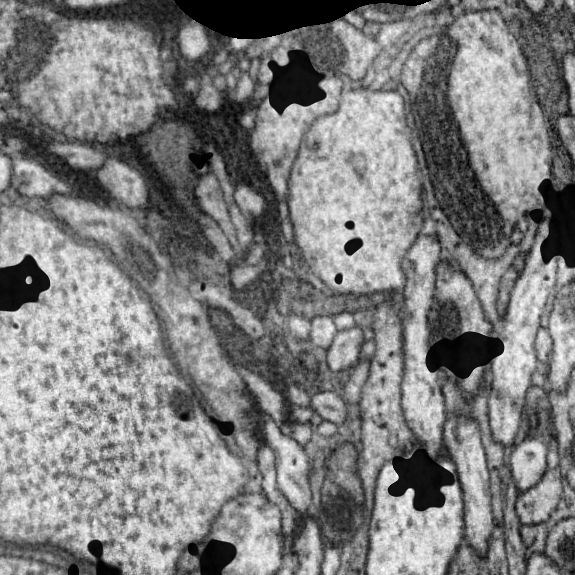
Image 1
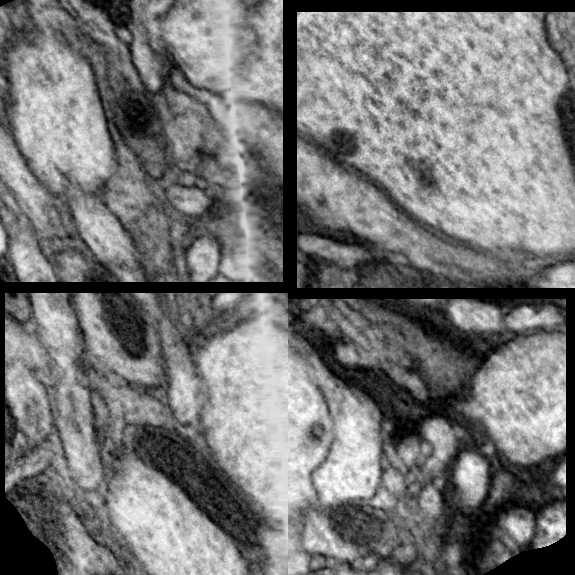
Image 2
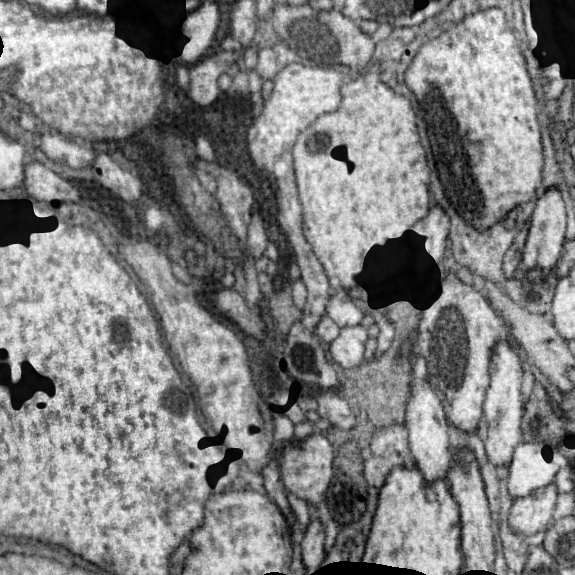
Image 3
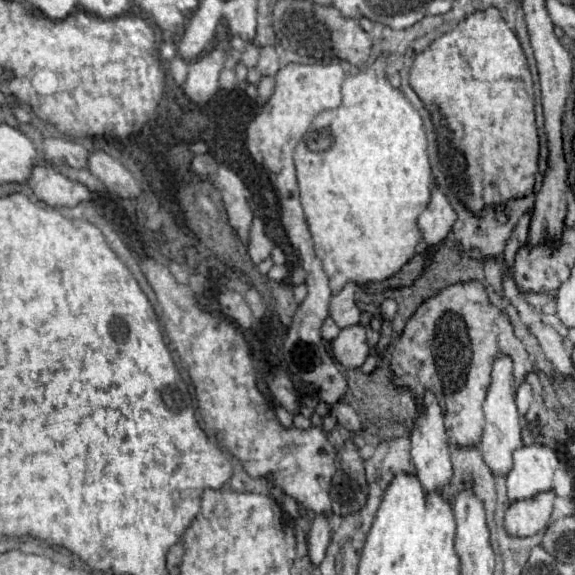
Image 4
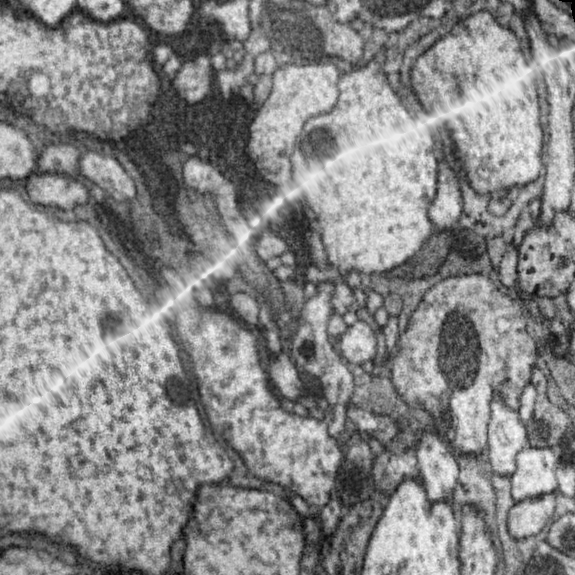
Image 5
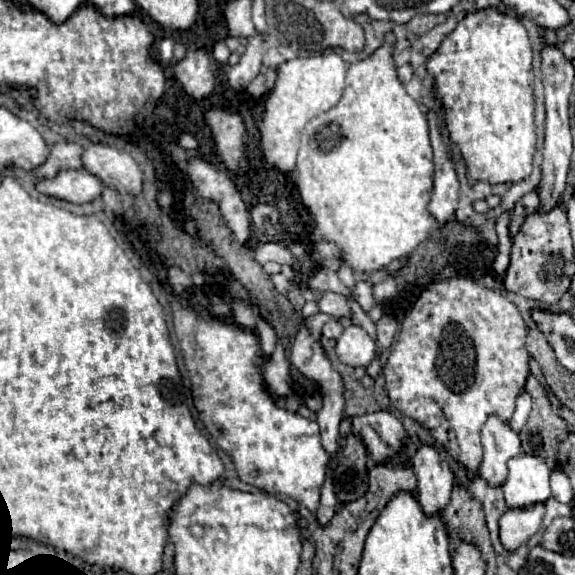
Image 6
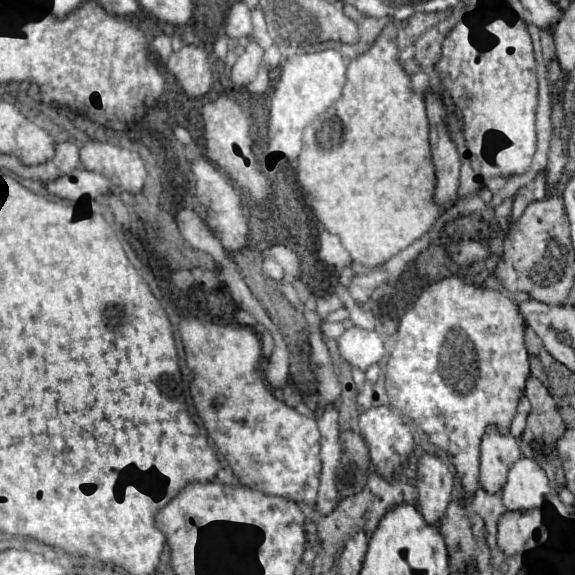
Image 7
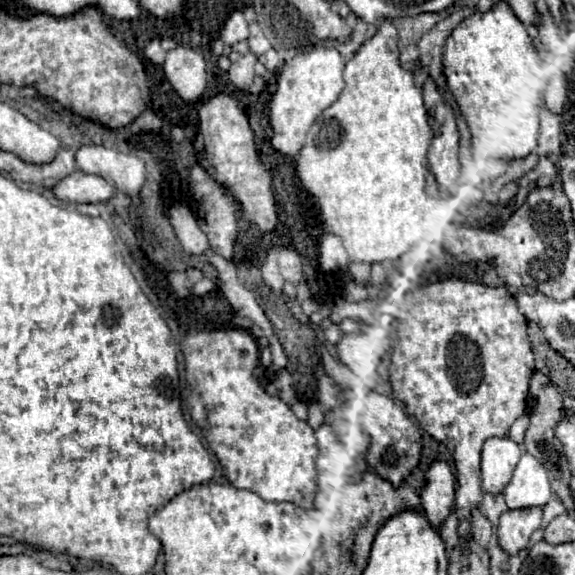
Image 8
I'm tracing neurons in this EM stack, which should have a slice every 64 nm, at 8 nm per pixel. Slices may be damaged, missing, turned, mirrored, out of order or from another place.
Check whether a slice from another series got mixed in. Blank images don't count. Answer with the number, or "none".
none

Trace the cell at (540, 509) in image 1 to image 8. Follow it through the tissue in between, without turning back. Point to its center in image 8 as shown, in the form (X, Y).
(517, 526)

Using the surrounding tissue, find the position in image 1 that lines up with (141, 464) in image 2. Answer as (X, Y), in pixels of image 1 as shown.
(496, 206)

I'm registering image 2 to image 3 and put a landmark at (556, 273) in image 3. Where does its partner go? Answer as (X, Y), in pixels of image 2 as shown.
(58, 430)

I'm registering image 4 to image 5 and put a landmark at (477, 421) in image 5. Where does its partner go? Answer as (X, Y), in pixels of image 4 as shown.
(471, 425)

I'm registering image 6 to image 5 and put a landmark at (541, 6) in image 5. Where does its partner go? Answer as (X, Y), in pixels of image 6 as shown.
(547, 2)

